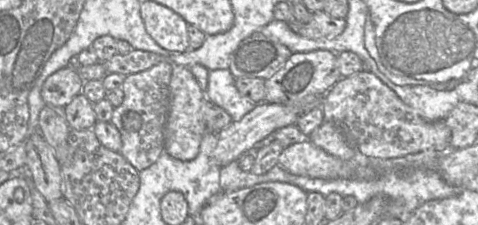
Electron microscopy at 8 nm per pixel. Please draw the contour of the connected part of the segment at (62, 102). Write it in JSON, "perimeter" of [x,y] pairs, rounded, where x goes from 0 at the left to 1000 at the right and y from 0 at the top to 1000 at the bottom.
{"perimeter":[[[142,289],[94,356],[86,396],[94,462],[136,480],[157,427],[169,413],[178,364],[165,338],[159,289]]]}

